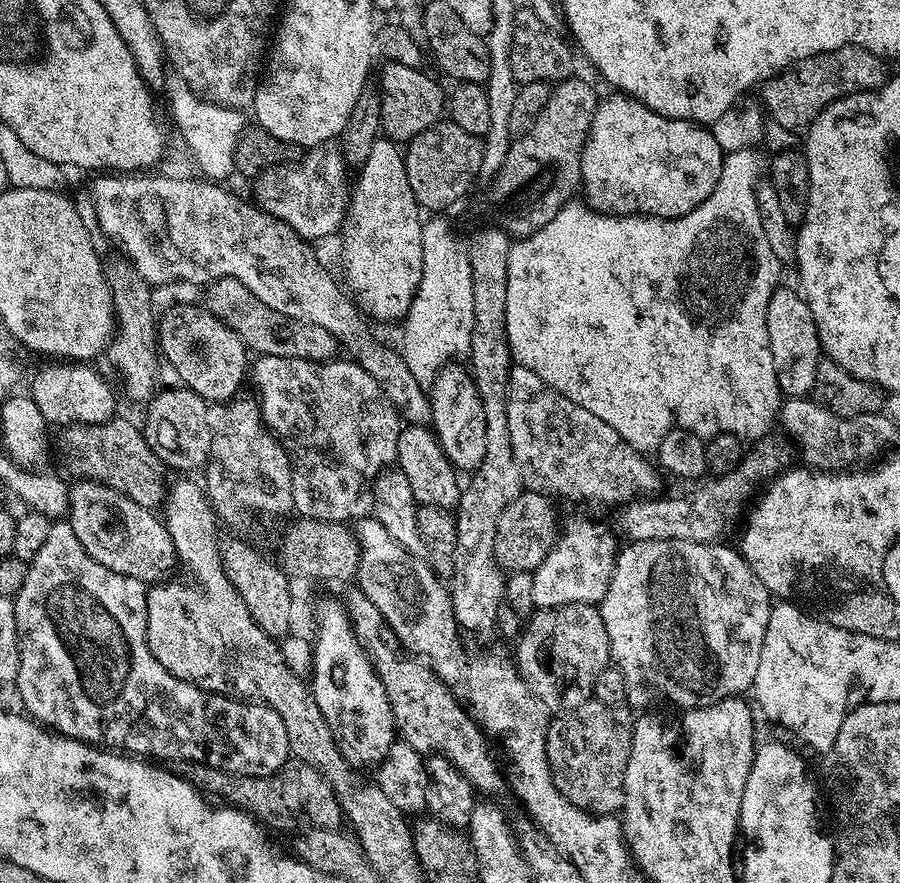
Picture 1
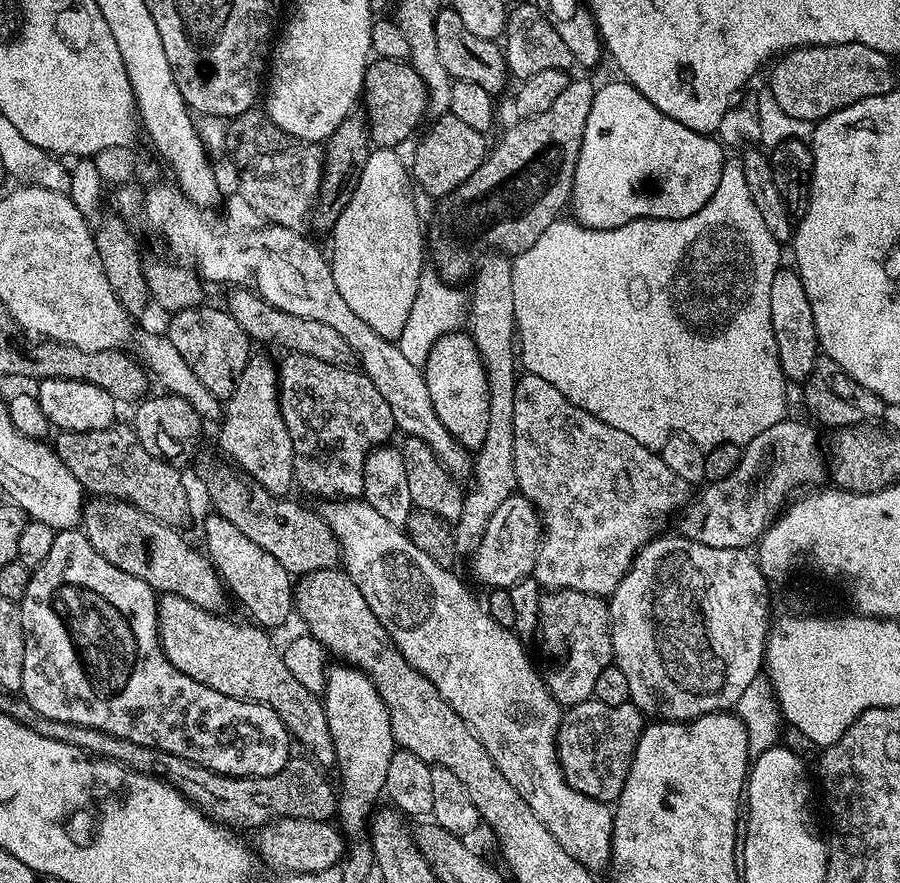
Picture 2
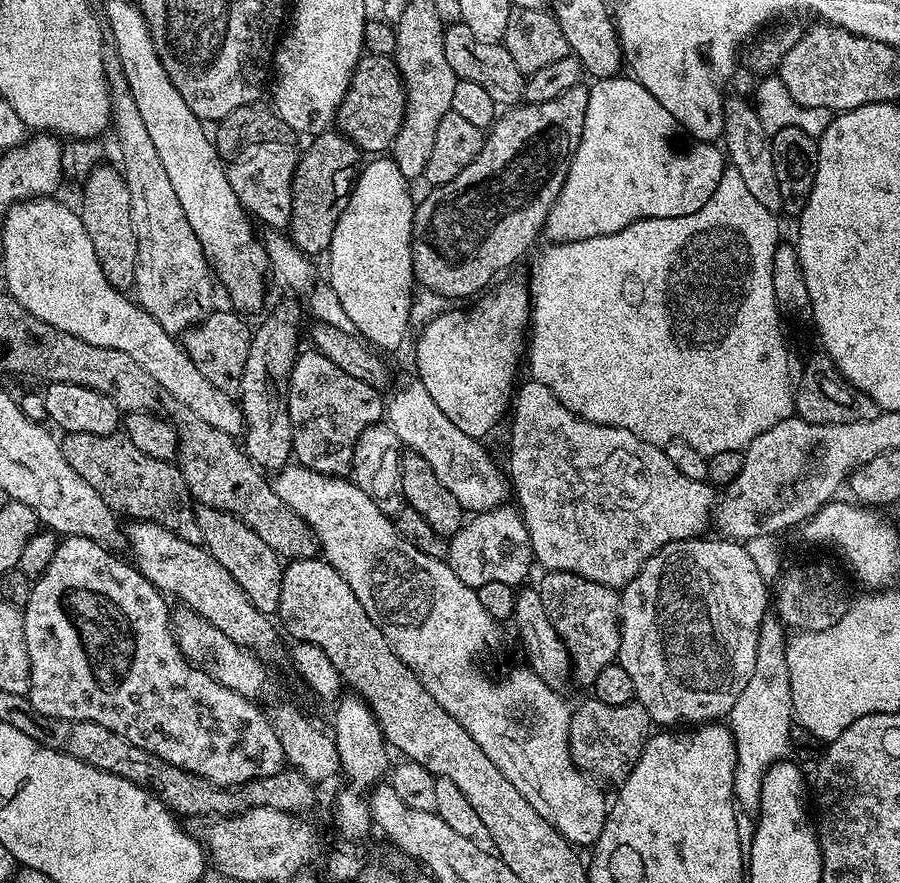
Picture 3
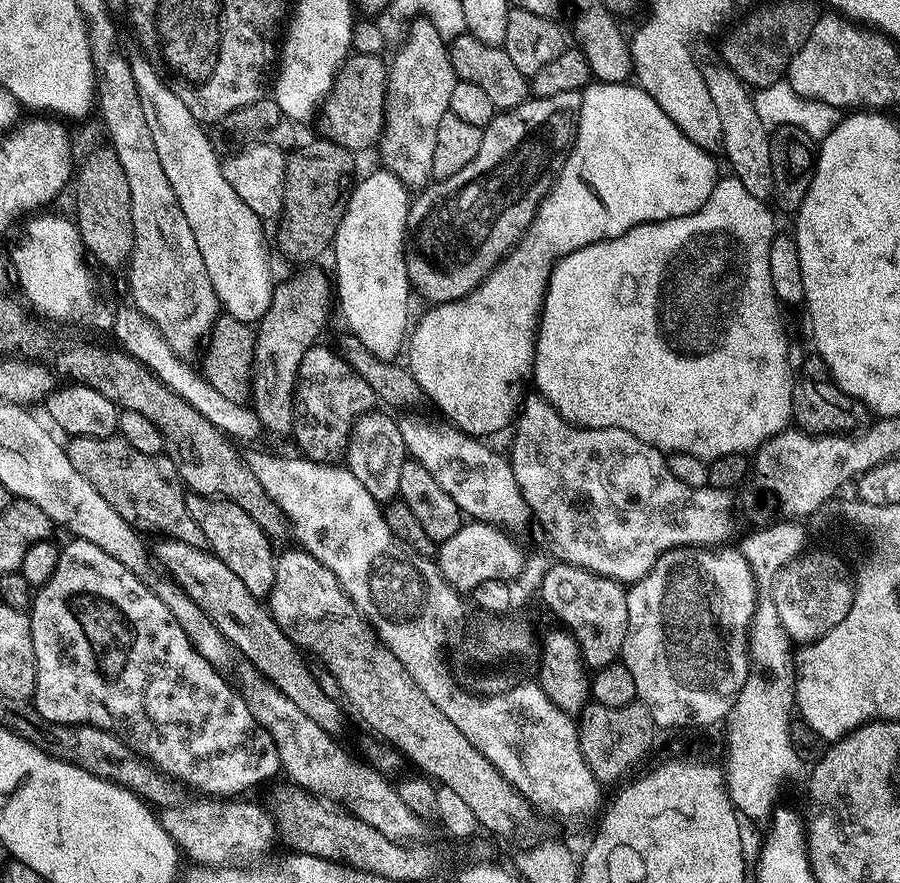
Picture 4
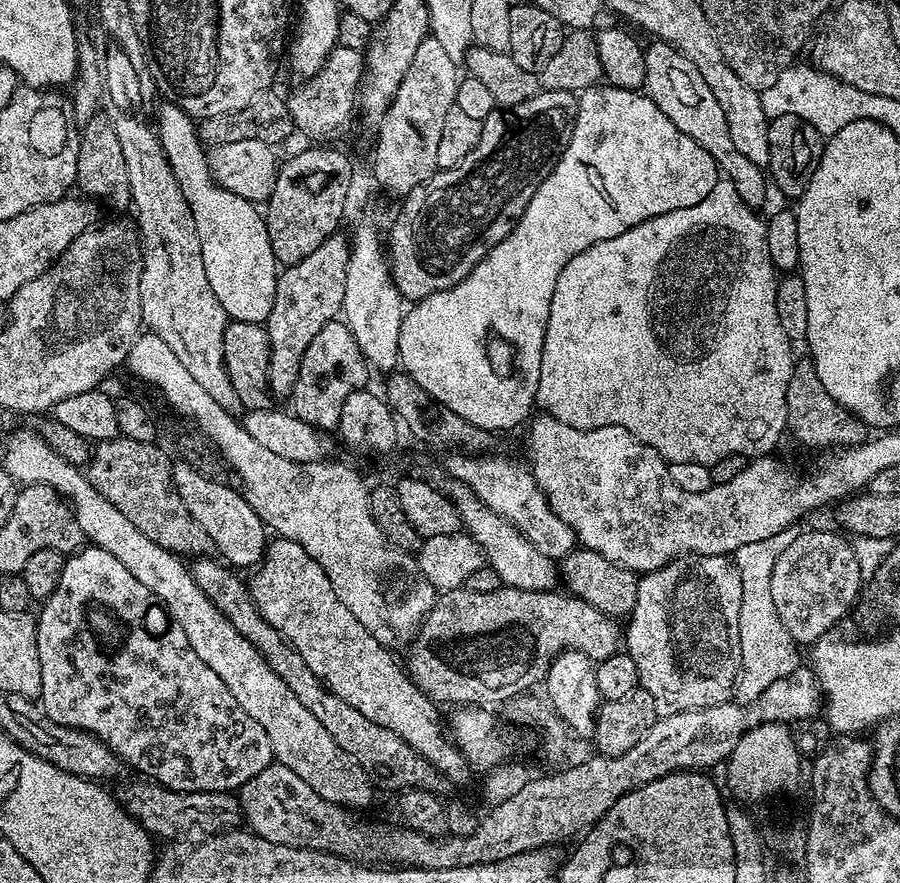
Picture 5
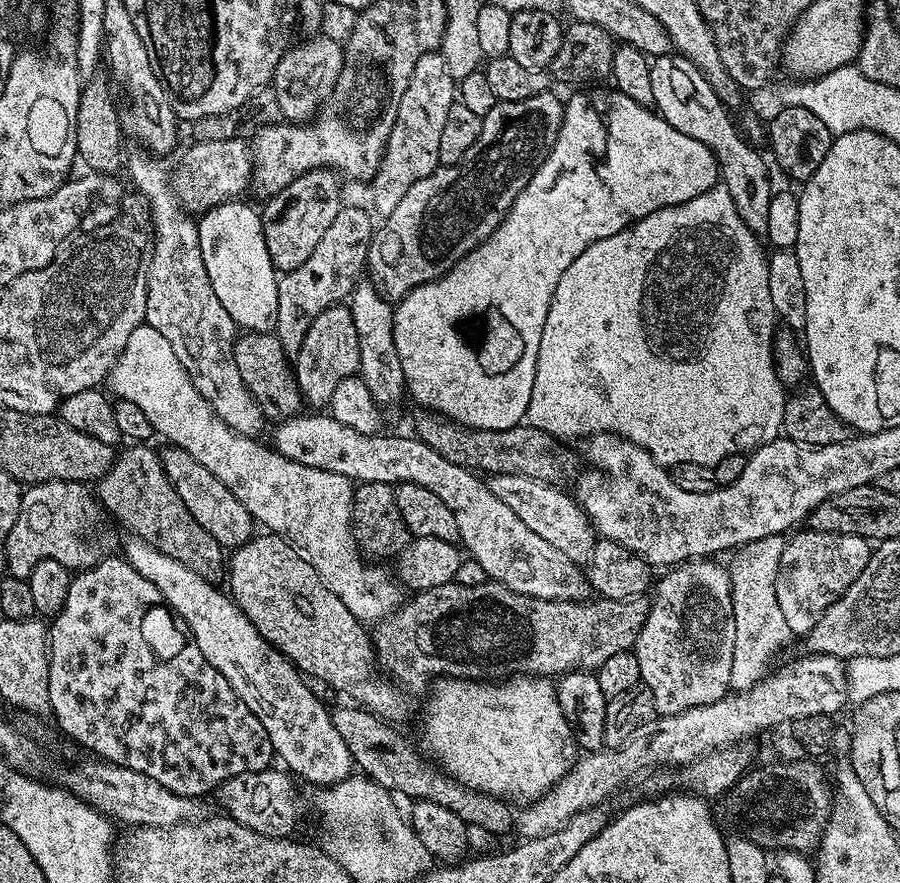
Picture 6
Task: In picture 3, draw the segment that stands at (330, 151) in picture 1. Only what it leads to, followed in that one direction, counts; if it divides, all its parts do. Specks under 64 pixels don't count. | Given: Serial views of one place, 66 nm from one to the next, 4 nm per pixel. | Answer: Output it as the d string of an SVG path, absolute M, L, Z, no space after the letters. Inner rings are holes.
M261 144L251 154L241 155L233 163L237 164L227 169L230 186L238 194L245 212L269 224L272 230L287 229L292 217L292 182L296 179L298 159L297 153L292 151L286 144Z

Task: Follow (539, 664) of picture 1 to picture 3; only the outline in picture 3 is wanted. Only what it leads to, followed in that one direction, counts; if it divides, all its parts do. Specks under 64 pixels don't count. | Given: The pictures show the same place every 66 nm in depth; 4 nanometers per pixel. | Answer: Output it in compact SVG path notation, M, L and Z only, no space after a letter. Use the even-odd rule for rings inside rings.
M545 571L543 575L544 577L538 581L542 606L554 630L564 639L564 645L568 647L568 652L572 655L575 683L590 686L594 678L598 678L598 673L606 665L613 663L620 654L620 597L617 589L607 588L605 584L587 580L573 572Z

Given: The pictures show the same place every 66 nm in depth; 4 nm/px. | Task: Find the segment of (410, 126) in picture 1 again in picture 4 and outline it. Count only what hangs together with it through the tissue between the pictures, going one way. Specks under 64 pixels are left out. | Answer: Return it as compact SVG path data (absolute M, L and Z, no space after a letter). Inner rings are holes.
M349 55L336 80L330 95L323 101L323 139L333 140L338 146L347 148L353 154L360 154L363 148L377 147L384 132L384 96L388 92L388 68L380 56Z

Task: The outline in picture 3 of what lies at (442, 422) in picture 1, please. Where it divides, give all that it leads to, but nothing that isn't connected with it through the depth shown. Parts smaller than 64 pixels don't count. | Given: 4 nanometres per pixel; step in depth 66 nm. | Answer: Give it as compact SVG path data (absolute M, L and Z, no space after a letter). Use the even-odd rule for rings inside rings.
M516 280L509 284L499 284L487 294L481 295L478 300L480 305L469 312L440 312L429 324L419 329L417 336L420 337L416 340L415 375L422 386L426 386L430 398L438 402L438 410L442 410L442 414L446 414L446 418L450 418L450 422L454 422L454 426L462 430L462 434L477 438L490 435L495 430L496 423L503 416L505 419L513 403L514 385L517 383L516 367L522 364L522 357L526 352L526 333L530 328L529 289L524 289Z

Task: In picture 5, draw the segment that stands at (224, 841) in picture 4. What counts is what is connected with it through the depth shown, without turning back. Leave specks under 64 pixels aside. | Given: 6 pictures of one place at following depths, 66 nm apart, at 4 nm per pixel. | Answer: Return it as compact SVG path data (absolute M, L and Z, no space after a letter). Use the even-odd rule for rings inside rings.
M144 778L137 781L137 784L128 784L118 792L118 799L149 834L168 840L164 842L180 842L188 838L184 836L208 838L235 829L239 825L236 823L241 823L240 802L232 792L176 792Z

